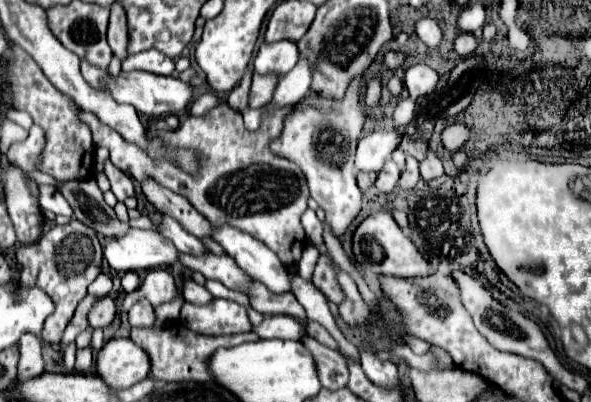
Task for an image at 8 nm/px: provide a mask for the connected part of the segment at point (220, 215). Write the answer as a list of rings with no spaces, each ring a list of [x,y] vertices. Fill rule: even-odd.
[[[306,98],[298,100],[292,106],[264,112],[258,132],[248,132],[240,116],[236,116],[226,102],[220,102],[200,118],[188,116],[178,130],[158,130],[154,126],[148,128],[146,134],[150,138],[164,140],[169,151],[185,148],[198,152],[200,166],[194,176],[190,176],[172,160],[150,157],[140,146],[126,142],[118,132],[114,132],[106,124],[100,124],[100,120],[96,120],[96,116],[92,116],[90,112],[80,110],[78,116],[88,128],[92,128],[94,144],[106,144],[110,160],[116,168],[120,168],[126,174],[132,174],[140,183],[146,178],[162,182],[164,188],[188,198],[190,204],[198,212],[202,212],[212,224],[228,224],[232,228],[248,232],[256,240],[264,242],[284,266],[292,268],[298,266],[306,244],[306,234],[300,224],[300,216],[308,208],[306,202],[310,194],[306,178],[298,164],[292,164],[292,160],[274,154],[270,150],[270,144],[280,136],[284,118],[292,114],[292,110],[304,100]]]

